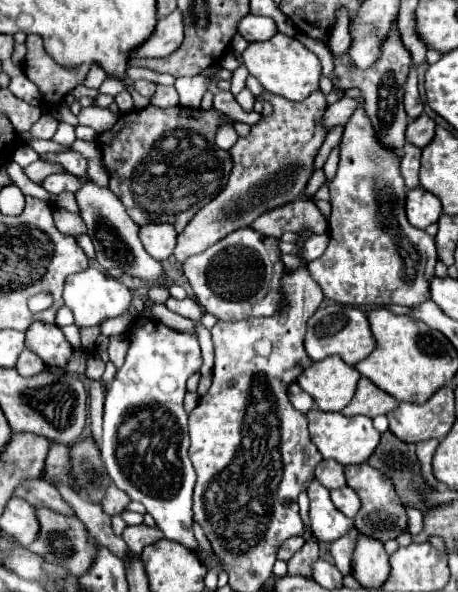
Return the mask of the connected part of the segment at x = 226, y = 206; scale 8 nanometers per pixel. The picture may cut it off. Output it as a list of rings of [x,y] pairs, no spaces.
[[[316,89],[310,97],[306,97],[306,101],[298,103],[286,101],[286,97],[274,97],[270,93],[262,93],[262,99],[272,103],[272,113],[262,115],[262,119],[252,125],[250,133],[240,137],[230,149],[234,165],[228,185],[208,205],[204,205],[190,219],[190,225],[186,225],[178,235],[178,243],[174,247],[174,257],[178,261],[206,251],[236,229],[250,227],[266,211],[306,199],[304,191],[314,171],[314,159],[328,131],[324,127],[324,113],[328,109],[326,95]]]

